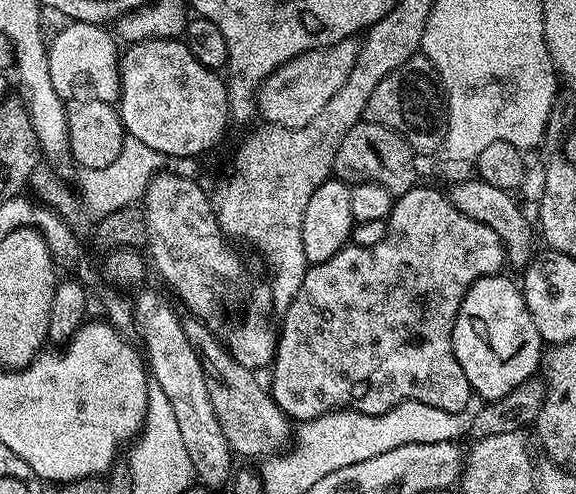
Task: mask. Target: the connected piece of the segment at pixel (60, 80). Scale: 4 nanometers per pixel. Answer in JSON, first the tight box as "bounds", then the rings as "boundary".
{"bounds":[46,21,121,104],"boundary":[[[71,21],[66,25],[68,27],[61,28],[55,36],[50,36],[46,44],[49,78],[57,96],[64,101],[96,99],[118,104],[121,47],[116,36],[106,26],[97,23]]]}

